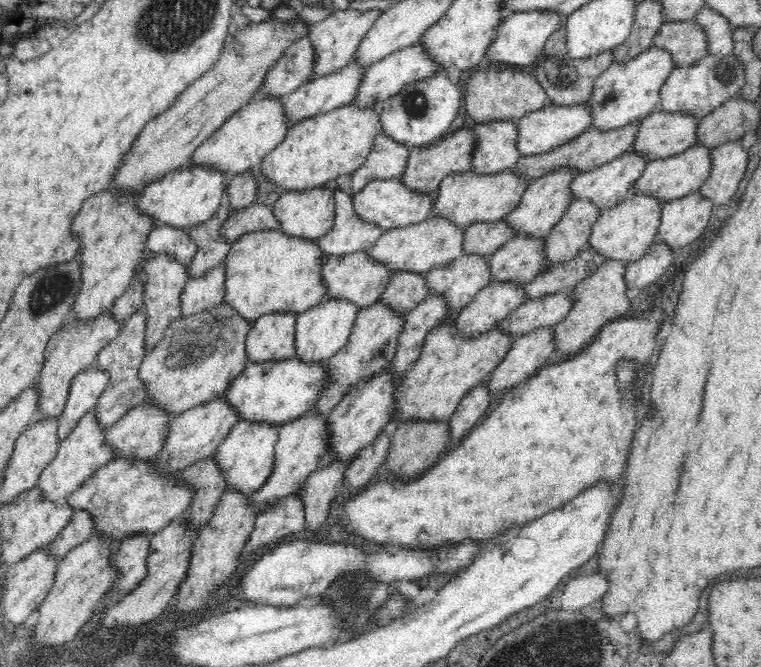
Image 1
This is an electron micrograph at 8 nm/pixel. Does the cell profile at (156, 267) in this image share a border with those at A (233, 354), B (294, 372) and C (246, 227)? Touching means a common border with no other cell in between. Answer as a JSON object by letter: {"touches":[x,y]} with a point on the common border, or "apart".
{"A":{"touches":[165,331]},"B":"apart","C":"apart"}

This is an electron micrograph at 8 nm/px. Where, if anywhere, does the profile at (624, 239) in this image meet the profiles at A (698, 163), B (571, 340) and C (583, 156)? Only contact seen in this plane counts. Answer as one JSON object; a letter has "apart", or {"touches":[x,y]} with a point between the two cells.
{"A":{"touches":[647,195]},"B":{"touches":[617,259]},"C":"apart"}

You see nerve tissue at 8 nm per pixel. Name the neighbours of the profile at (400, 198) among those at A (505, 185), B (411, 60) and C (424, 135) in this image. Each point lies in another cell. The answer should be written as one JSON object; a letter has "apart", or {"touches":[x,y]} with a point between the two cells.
{"A":{"touches":[432,204]},"B":"apart","C":"apart"}

